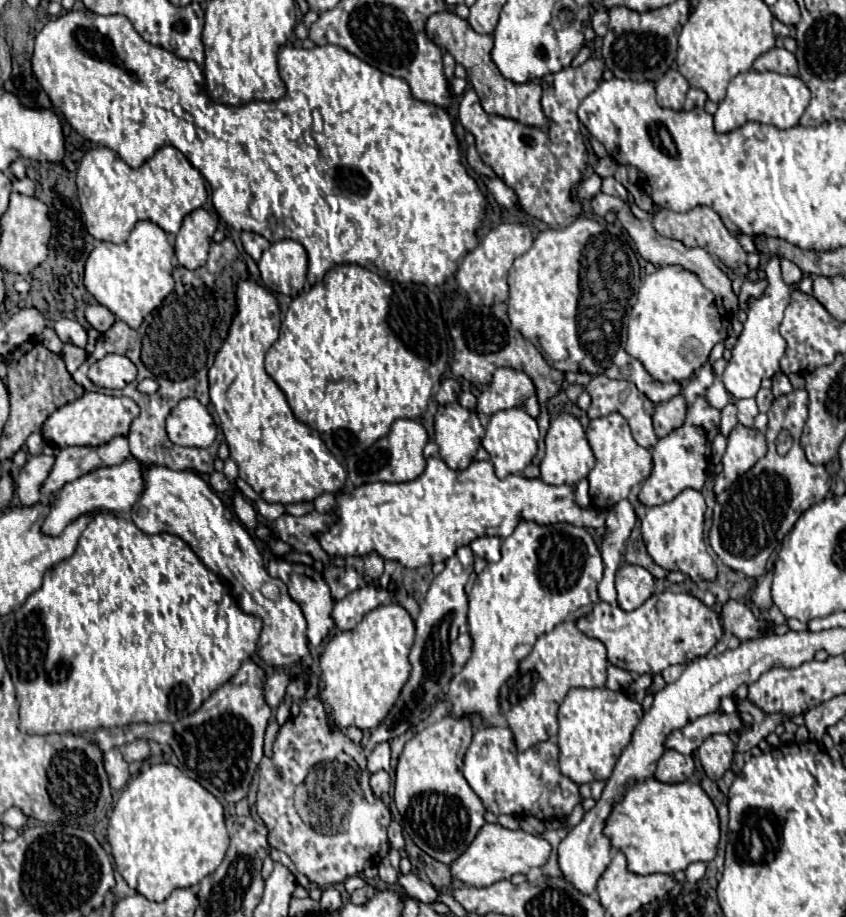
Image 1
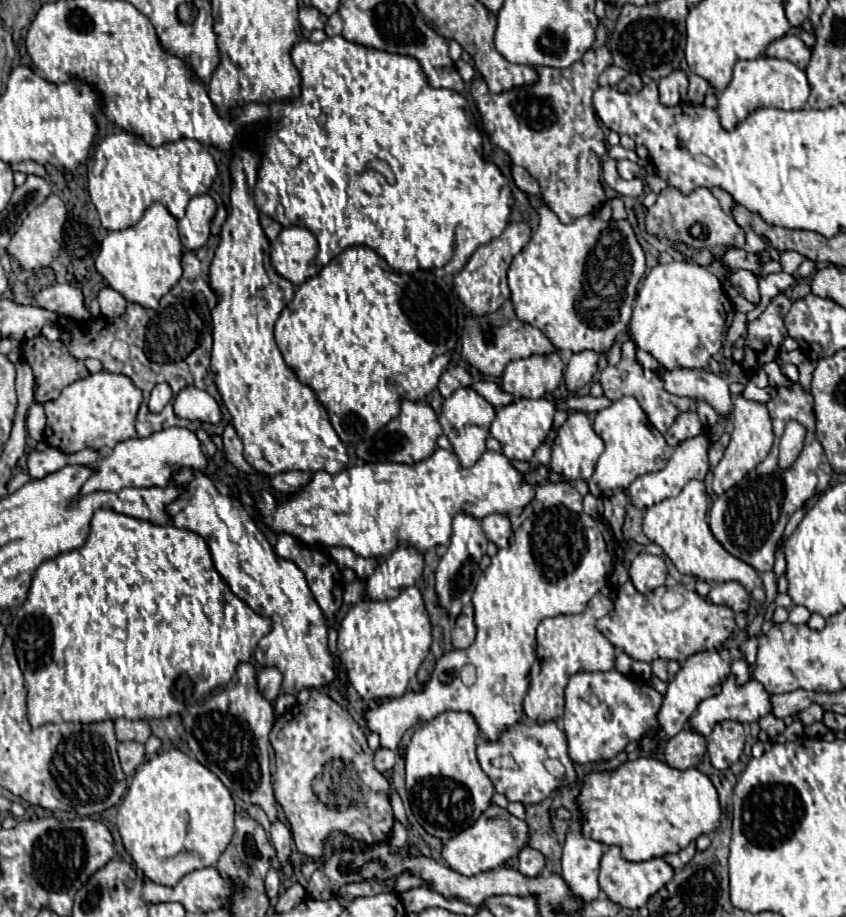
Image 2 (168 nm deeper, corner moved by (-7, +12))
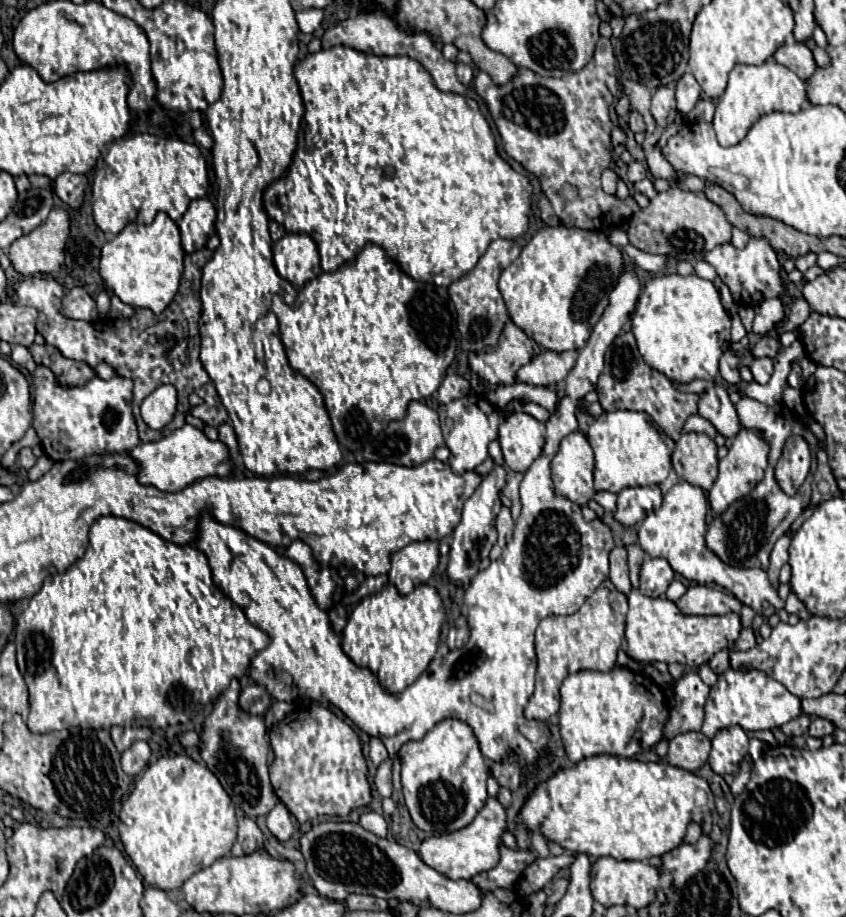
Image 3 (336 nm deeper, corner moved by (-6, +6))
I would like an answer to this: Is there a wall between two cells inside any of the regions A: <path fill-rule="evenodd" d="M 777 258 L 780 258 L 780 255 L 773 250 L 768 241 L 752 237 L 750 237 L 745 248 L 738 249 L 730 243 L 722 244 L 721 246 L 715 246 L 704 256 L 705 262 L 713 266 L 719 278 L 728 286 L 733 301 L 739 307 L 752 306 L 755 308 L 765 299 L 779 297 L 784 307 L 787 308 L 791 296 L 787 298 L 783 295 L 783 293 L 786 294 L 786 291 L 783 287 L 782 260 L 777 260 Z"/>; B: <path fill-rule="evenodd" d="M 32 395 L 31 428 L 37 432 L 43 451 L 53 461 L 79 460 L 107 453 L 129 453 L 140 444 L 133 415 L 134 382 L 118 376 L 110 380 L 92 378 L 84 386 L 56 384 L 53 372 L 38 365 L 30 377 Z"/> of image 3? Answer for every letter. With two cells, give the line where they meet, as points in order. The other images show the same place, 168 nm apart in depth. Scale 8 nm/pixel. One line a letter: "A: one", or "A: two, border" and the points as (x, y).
A: one
B: one

